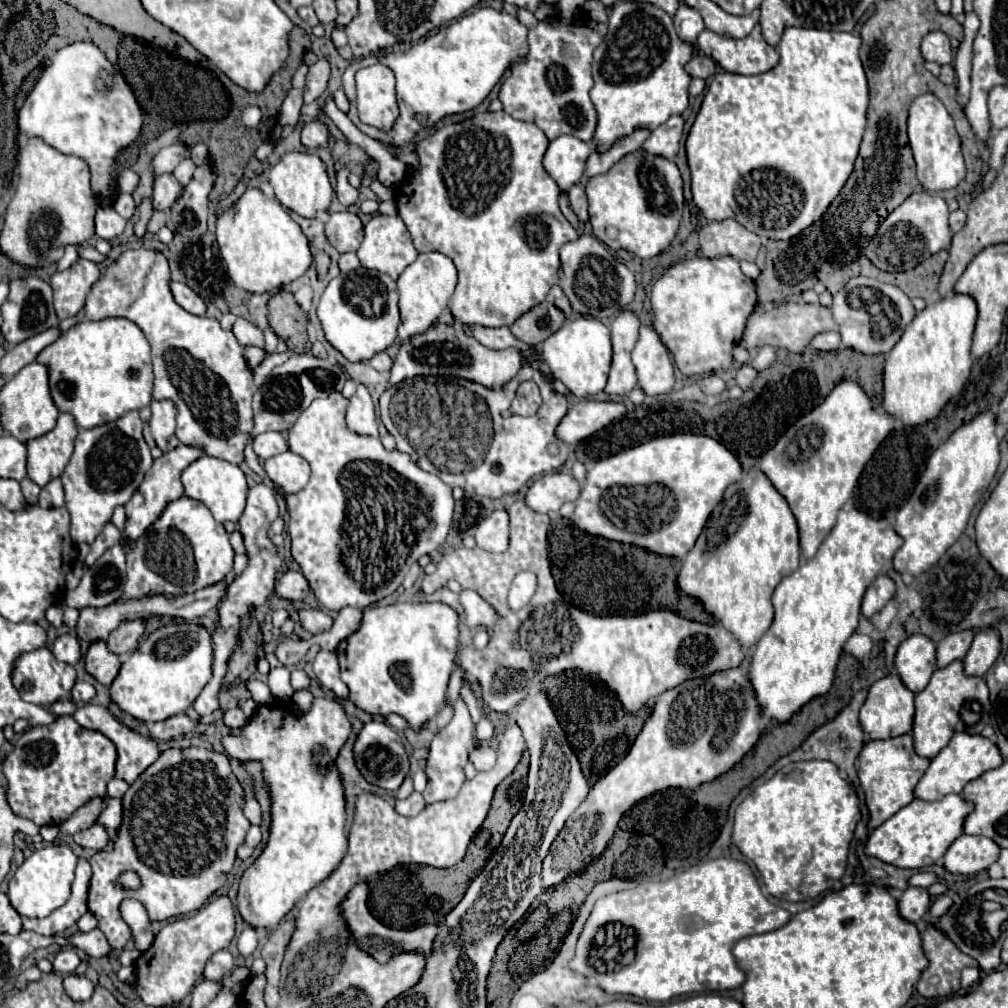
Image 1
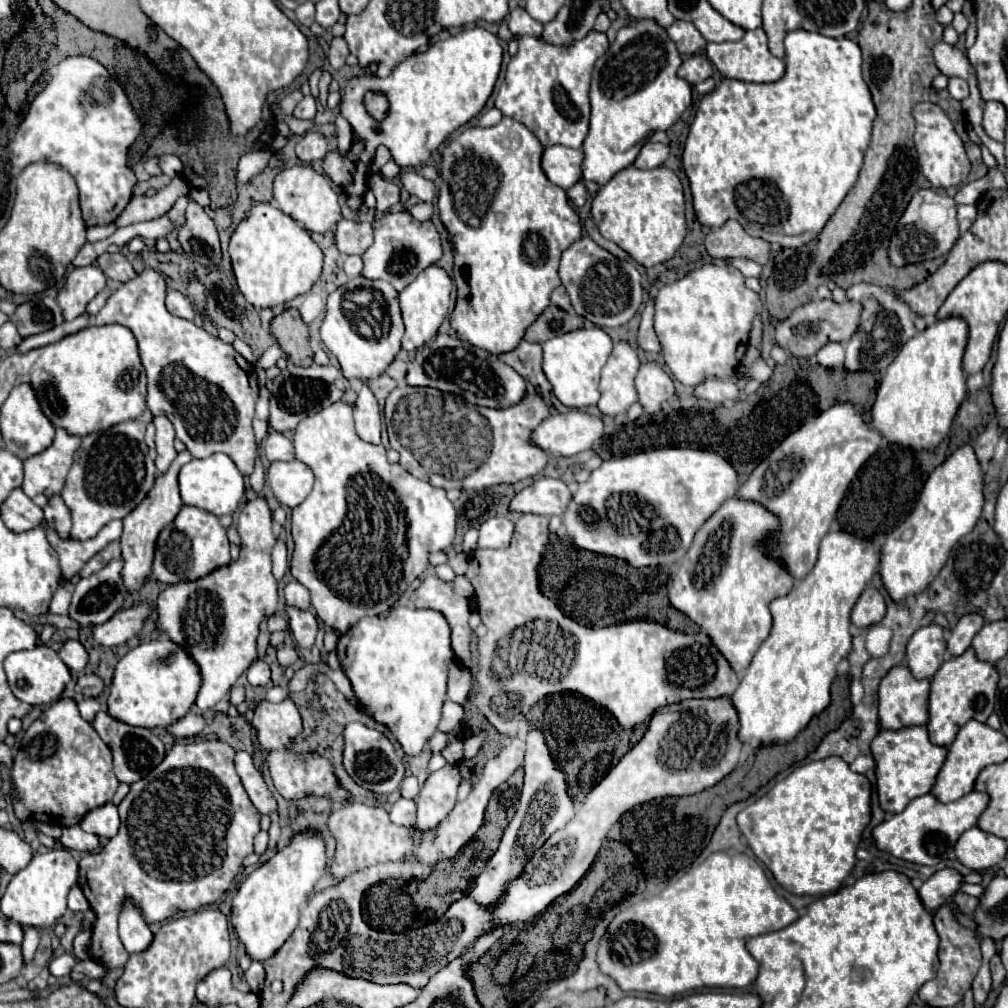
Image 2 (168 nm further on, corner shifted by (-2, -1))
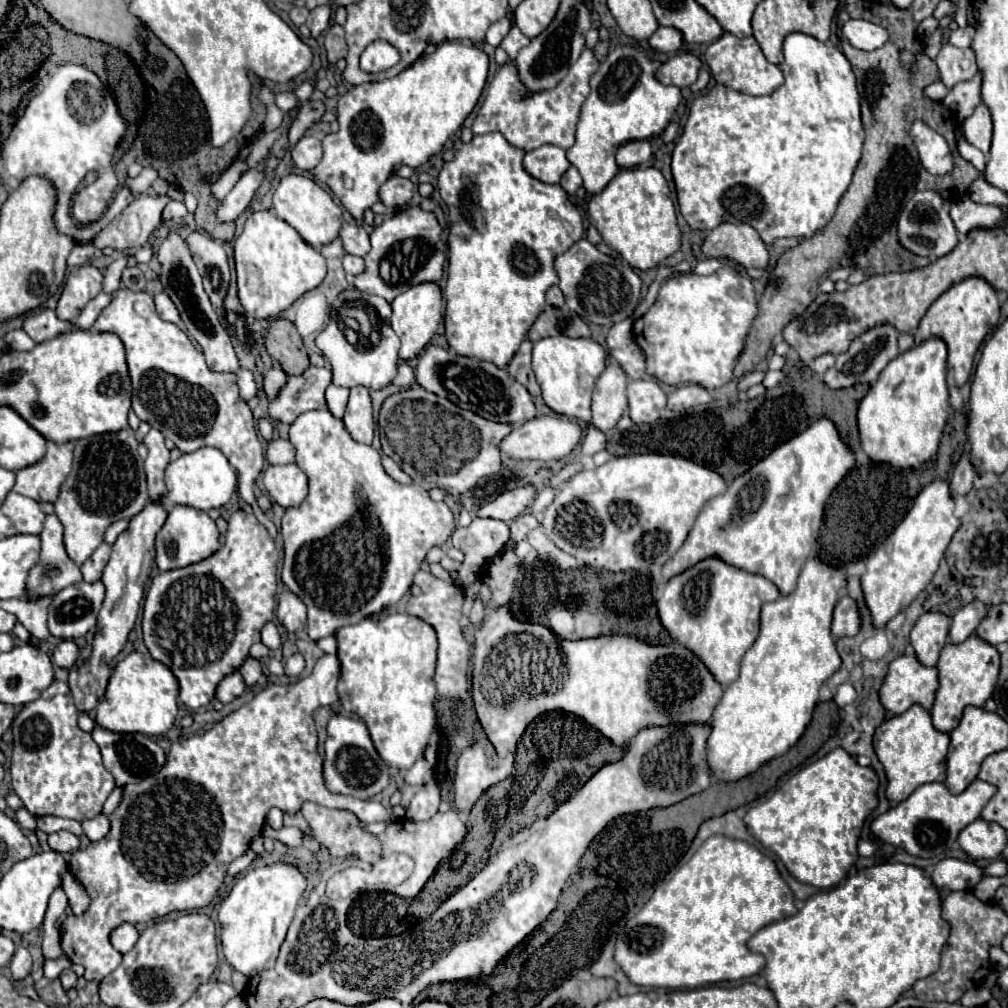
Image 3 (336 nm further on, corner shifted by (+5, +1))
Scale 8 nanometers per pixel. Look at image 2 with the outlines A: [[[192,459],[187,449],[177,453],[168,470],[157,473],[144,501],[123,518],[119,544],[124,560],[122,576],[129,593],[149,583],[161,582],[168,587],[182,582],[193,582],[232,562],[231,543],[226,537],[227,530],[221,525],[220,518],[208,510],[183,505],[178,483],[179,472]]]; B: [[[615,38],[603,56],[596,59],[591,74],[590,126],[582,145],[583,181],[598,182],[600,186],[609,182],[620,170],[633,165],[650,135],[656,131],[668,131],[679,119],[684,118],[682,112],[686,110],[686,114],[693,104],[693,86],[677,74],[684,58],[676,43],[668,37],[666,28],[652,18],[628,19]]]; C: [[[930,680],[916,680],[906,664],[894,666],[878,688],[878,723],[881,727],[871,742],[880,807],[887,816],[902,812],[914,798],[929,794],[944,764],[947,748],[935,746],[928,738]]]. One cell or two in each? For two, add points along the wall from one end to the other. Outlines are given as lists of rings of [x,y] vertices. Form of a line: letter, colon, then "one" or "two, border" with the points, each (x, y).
A: two, border (182, 504), (181, 508), (155, 539), (151, 568), (145, 578), (147, 583)
B: one
C: two, border (924, 726), (914, 725), (894, 730), (881, 729)

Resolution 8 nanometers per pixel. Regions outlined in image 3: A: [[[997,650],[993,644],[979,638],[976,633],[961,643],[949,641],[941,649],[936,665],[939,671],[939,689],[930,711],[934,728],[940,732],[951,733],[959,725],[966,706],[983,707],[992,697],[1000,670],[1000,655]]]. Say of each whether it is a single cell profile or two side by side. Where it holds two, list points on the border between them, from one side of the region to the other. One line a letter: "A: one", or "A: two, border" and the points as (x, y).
A: one

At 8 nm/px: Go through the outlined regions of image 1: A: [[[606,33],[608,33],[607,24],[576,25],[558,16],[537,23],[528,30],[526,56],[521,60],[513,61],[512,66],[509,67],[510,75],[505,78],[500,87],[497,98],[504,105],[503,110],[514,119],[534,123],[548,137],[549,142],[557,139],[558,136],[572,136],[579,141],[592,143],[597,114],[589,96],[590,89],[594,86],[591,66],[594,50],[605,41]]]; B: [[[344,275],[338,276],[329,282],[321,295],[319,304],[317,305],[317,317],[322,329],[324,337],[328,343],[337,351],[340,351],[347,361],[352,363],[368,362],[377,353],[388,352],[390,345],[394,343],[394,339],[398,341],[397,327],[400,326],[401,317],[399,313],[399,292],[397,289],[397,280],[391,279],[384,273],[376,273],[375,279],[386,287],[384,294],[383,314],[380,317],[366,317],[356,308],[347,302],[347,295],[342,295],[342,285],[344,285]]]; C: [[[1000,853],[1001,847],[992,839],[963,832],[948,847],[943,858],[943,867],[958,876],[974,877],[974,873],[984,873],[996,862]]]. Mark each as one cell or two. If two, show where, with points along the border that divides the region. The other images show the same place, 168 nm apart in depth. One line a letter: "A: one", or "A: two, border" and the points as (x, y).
A: one
B: one
C: one

